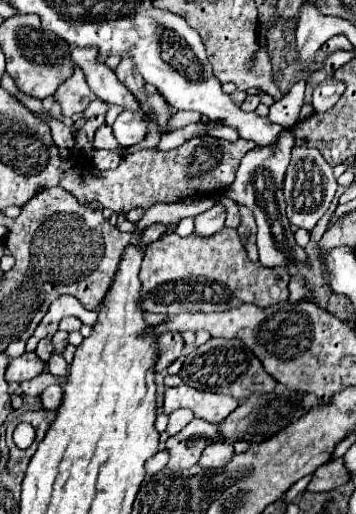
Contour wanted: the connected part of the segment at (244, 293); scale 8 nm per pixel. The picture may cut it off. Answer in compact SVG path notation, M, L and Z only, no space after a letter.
M222 229L214 237L200 237L196 233L180 237L176 233L164 235L148 245L140 269L140 301L138 307L150 313L196 313L196 311L228 311L244 303L258 307L272 307L288 299L288 269L268 269L252 263L238 237L236 229Z

